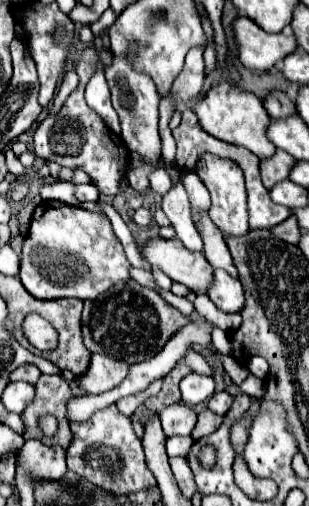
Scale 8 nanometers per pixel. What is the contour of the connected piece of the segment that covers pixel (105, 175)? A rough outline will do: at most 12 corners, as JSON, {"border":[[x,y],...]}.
{"border":[[85,48],[79,86],[41,122],[33,152],[83,168],[105,196],[127,174],[129,150],[97,112],[85,84],[97,62]]}

